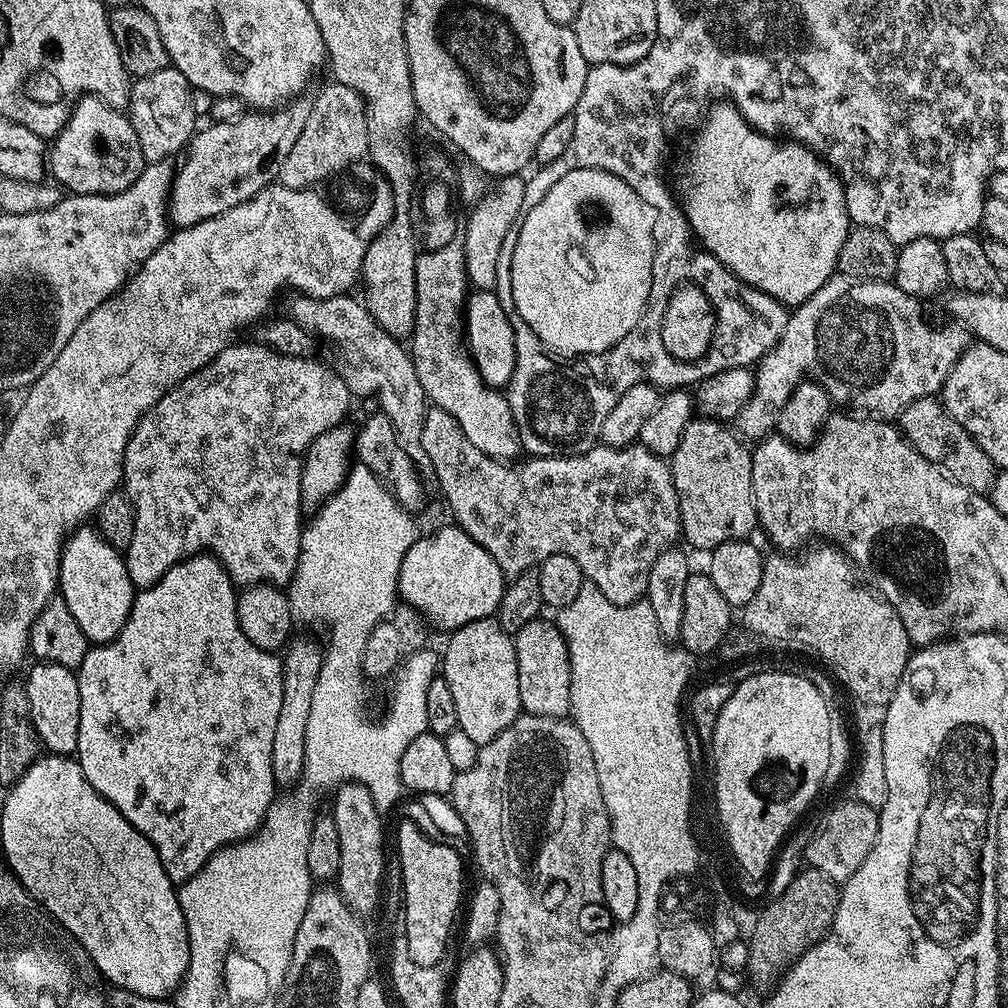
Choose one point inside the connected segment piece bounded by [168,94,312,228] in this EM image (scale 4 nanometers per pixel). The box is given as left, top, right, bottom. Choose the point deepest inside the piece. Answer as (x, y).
(230, 162)

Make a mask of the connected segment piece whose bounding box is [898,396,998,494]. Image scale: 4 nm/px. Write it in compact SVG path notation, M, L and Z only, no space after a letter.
M927 396L906 406L898 417L898 427L914 446L914 450L922 454L922 458L935 464L940 471L962 486L981 494L987 494L992 489L998 471L996 463L990 454L986 454L986 450L982 450L982 446L978 446L978 442L974 442L974 438L970 438L970 434L966 434L966 430L962 430L962 426L958 426L958 422L954 422L939 399Z

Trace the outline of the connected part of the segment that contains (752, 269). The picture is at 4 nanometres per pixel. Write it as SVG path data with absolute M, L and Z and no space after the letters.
M731 102L713 103L707 109L706 119L700 126L696 137L692 140L692 193L688 196L688 204L686 203L686 215L691 235L697 241L700 239L704 243L701 244L703 251L718 258L718 262L725 264L742 282L770 294L785 306L805 304L827 280L832 279L837 271L838 254L842 250L842 242L846 242L850 231L850 200L844 195L844 185L840 183L840 177L817 153L812 151L811 147L795 142L781 142L771 135L757 132L755 128L751 128L744 121L744 115Z

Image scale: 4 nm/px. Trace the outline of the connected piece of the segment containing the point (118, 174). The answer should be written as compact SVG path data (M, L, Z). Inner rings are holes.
M91 94L76 101L66 126L51 141L46 156L51 179L61 189L78 196L113 196L116 192L125 192L144 173L145 167L142 146L132 121L121 109Z

